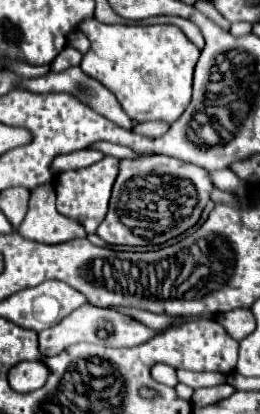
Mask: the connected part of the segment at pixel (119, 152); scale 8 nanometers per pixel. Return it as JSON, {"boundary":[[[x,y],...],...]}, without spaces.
{"boundary":[[[106,141],[96,143],[96,149],[102,151],[104,155],[110,155],[110,157],[116,157],[116,159],[126,159],[126,157],[136,157],[138,155],[128,147],[122,147],[122,145],[116,145],[116,143],[106,143]]]}

